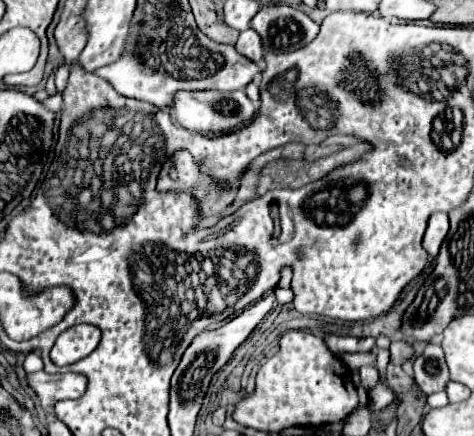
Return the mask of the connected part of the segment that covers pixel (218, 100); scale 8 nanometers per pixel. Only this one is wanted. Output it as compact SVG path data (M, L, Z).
M205 90L205 92L181 92L175 96L175 104L171 108L173 122L181 124L183 128L191 132L201 134L221 134L229 132L241 124L247 124L255 116L255 106L247 98L243 90L237 92L217 92L217 90Z

